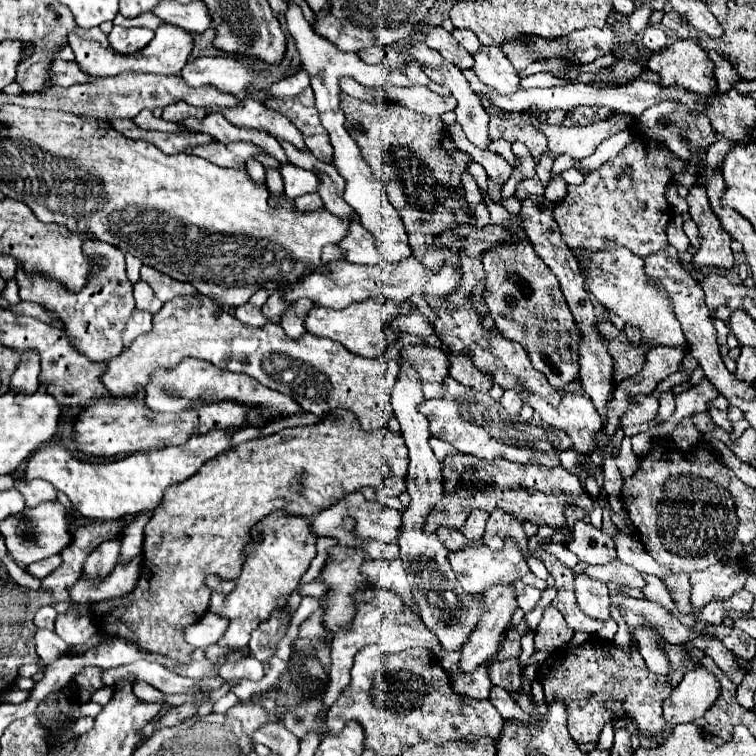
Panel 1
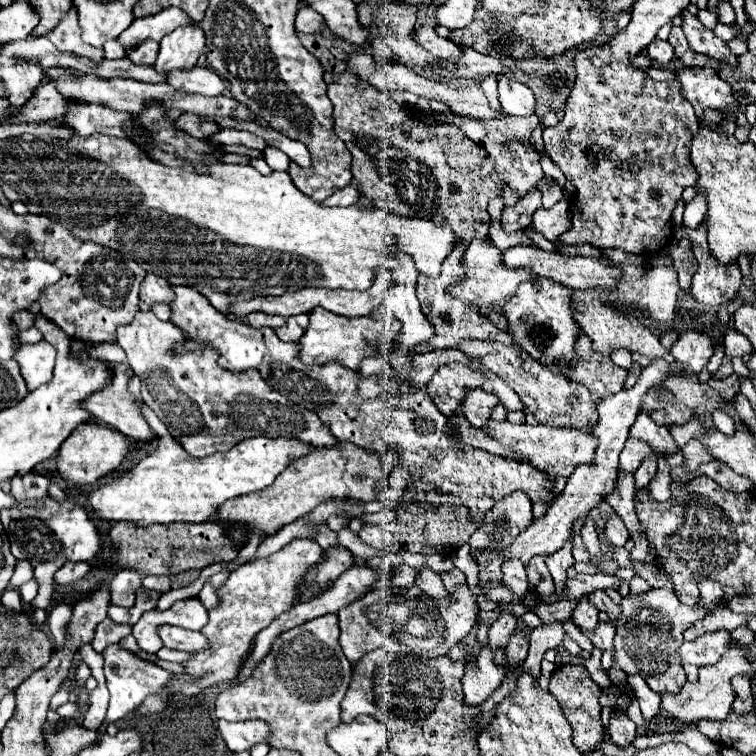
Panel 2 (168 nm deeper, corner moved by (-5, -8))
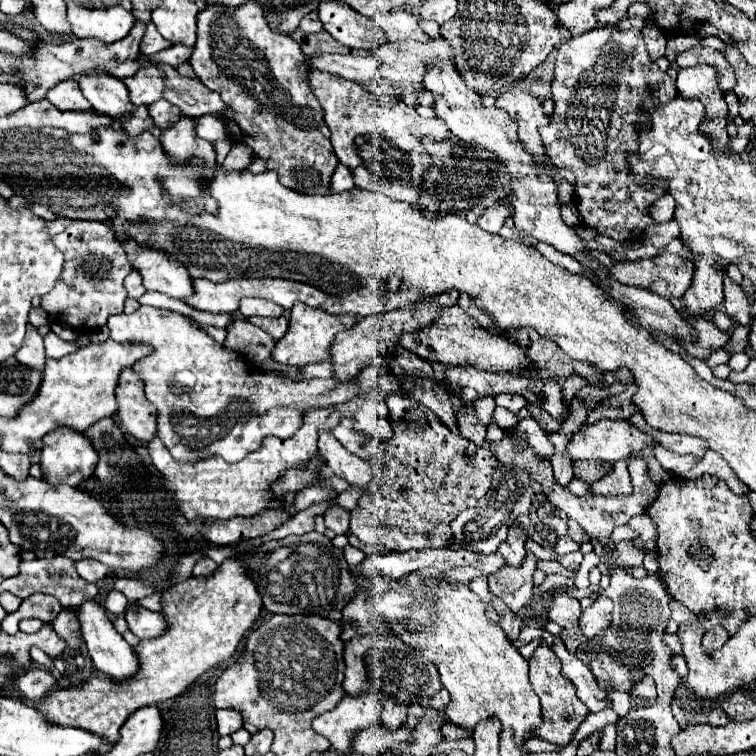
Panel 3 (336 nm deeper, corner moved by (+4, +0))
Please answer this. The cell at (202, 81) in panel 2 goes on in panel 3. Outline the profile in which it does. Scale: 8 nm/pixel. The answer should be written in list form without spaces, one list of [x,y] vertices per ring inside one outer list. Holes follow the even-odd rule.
[[[140,67],[136,75],[130,79],[124,79],[128,91],[130,91],[130,101],[134,105],[150,105],[158,99],[162,99],[164,89],[166,89],[166,77],[160,67]]]

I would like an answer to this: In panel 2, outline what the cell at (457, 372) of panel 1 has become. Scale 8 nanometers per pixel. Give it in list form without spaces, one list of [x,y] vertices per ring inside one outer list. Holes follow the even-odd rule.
[[[477,389],[471,391],[463,401],[463,413],[473,429],[483,429],[497,403],[499,399],[493,393],[485,393],[483,389]]]

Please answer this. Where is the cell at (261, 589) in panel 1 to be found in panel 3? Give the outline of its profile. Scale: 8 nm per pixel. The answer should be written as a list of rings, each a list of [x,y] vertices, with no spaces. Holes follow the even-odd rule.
[[[226,559],[222,565],[218,565],[218,569],[210,577],[198,577],[198,579],[190,577],[188,581],[184,581],[184,583],[180,583],[180,585],[176,585],[170,591],[164,593],[162,613],[166,615],[166,621],[170,623],[170,627],[168,627],[168,631],[162,637],[150,639],[150,641],[142,641],[138,647],[134,647],[134,651],[138,653],[140,663],[142,663],[142,669],[138,671],[138,675],[134,675],[134,679],[128,679],[126,683],[114,683],[112,685],[110,679],[106,679],[106,675],[98,675],[96,673],[94,677],[90,677],[80,687],[60,689],[56,693],[46,695],[38,703],[38,709],[52,723],[82,727],[82,729],[100,733],[106,739],[106,747],[110,747],[112,743],[118,741],[120,727],[128,719],[128,715],[132,715],[140,707],[158,705],[162,701],[166,701],[166,699],[172,699],[172,697],[180,695],[202,673],[222,665],[228,659],[232,659],[232,655],[236,653],[236,649],[238,649],[240,641],[244,639],[246,631],[258,619],[260,611],[262,611],[262,597],[258,593],[256,583],[248,575],[248,567],[244,565],[242,559]]]

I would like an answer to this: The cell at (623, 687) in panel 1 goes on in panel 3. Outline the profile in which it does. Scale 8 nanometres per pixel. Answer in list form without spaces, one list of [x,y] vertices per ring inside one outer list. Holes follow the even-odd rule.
[[[538,647],[532,655],[530,663],[530,683],[536,691],[536,695],[540,697],[542,703],[542,727],[538,729],[538,737],[558,743],[558,745],[568,745],[574,737],[574,733],[578,731],[580,723],[586,719],[586,715],[590,713],[586,709],[586,705],[576,697],[576,687],[570,683],[570,679],[566,679],[562,675],[562,663],[560,659],[554,655],[552,649],[542,649]]]

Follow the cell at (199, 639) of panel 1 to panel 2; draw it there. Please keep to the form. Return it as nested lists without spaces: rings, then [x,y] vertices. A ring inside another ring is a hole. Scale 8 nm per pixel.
[[[161,625],[159,637],[165,647],[177,649],[177,651],[187,651],[187,653],[197,653],[209,645],[201,631],[189,631],[189,629],[173,627],[173,625]]]

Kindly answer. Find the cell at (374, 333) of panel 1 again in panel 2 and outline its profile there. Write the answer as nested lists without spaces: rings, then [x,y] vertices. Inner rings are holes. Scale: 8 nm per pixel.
[[[315,307],[309,313],[309,327],[305,335],[299,339],[299,359],[307,365],[325,365],[325,363],[341,363],[343,367],[349,367],[353,371],[359,369],[359,363],[363,357],[377,355],[379,339],[382,339],[384,328],[401,328],[401,322],[394,316],[381,317],[375,320],[373,317],[339,317],[327,309]]]

